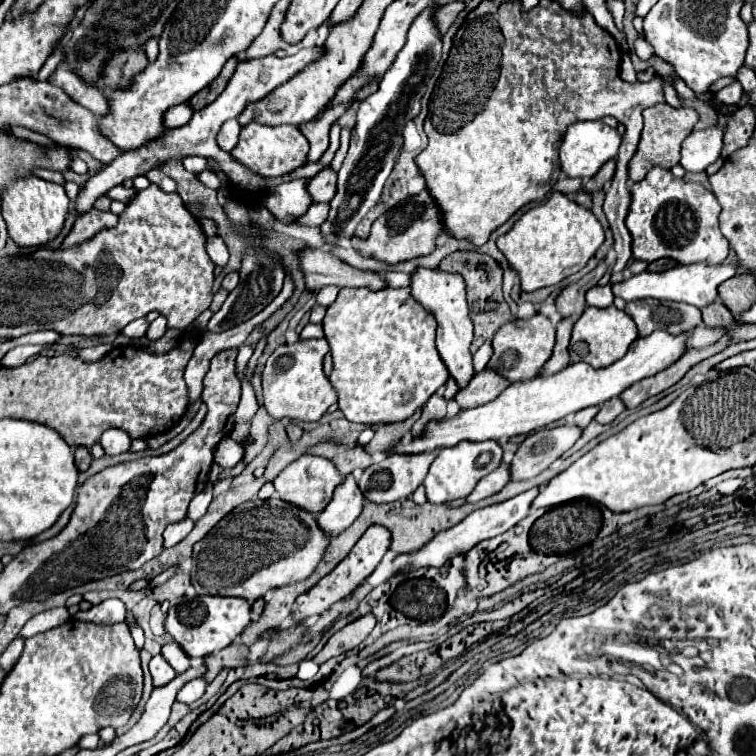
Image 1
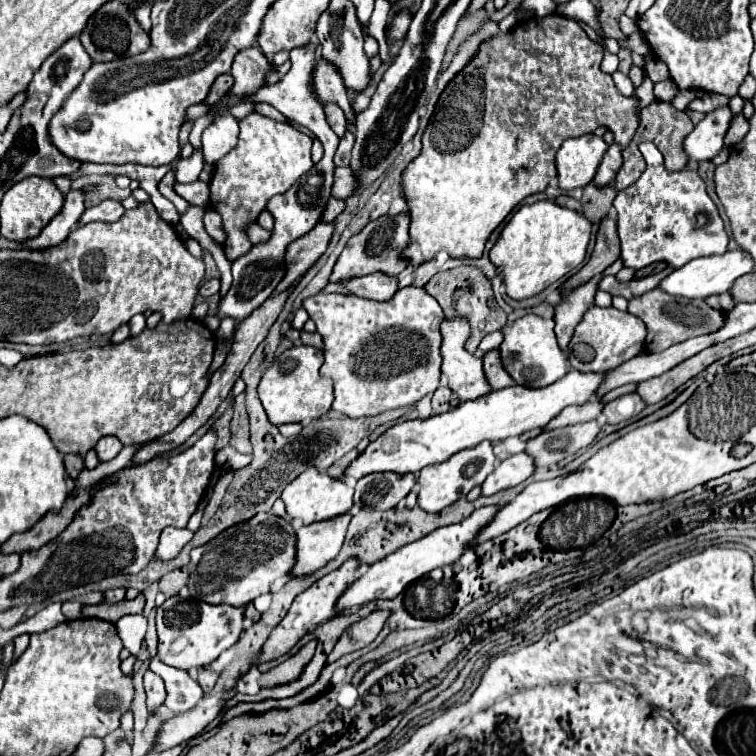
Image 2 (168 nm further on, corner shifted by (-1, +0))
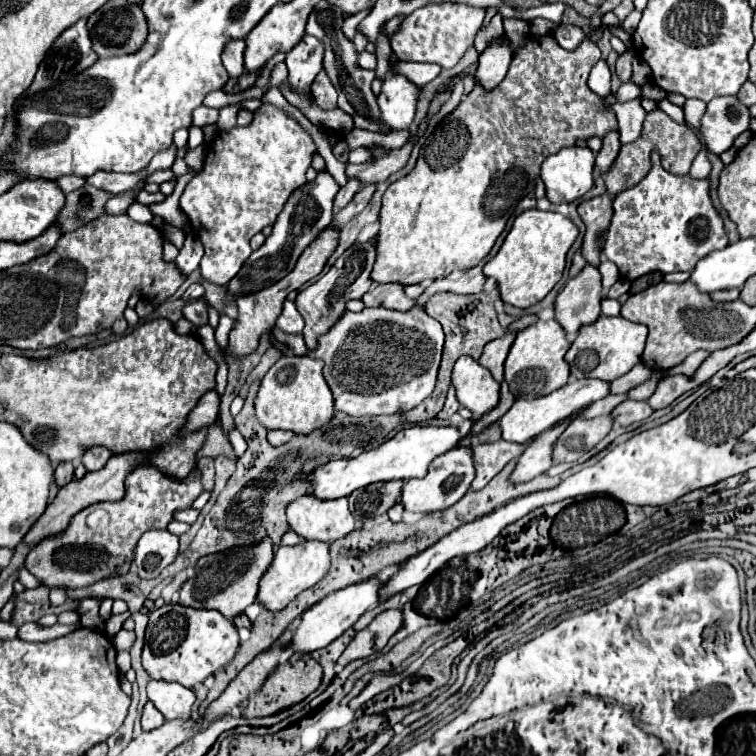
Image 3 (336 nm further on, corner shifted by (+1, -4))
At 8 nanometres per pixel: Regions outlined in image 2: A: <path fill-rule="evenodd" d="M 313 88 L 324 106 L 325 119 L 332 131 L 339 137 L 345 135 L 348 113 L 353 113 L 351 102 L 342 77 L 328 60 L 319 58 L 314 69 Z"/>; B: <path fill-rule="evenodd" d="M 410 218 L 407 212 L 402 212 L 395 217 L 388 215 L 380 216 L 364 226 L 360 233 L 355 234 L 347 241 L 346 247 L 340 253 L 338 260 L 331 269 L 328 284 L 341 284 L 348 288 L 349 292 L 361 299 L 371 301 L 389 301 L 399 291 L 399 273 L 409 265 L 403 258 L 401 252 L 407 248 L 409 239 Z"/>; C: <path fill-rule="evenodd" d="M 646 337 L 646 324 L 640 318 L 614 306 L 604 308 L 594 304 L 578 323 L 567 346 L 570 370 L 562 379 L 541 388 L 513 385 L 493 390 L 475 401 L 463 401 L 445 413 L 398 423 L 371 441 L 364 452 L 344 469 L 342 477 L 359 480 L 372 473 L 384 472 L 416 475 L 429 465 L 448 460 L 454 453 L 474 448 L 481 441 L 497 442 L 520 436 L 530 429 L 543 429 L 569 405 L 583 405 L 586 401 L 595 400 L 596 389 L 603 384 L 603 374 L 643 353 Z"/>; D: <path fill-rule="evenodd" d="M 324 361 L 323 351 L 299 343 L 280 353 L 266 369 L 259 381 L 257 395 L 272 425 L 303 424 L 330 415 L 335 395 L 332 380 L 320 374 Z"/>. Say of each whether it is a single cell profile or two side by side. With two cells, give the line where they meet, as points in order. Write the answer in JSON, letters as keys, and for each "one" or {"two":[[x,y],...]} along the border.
{"A":{"two":[[323,104],[327,101],[332,101],[341,108],[346,117]]},"B":{"two":[[395,276],[378,271],[363,276],[354,276],[340,283]]},"C":{"two":[[570,369],[581,372],[596,371],[603,373]]},"D":"one"}

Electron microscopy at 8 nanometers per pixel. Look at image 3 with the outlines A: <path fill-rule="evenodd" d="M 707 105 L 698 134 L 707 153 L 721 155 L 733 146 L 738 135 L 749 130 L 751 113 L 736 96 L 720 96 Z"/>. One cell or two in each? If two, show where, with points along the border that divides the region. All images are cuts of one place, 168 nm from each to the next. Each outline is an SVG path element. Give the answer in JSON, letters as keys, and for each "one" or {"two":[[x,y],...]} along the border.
{"A":"one"}

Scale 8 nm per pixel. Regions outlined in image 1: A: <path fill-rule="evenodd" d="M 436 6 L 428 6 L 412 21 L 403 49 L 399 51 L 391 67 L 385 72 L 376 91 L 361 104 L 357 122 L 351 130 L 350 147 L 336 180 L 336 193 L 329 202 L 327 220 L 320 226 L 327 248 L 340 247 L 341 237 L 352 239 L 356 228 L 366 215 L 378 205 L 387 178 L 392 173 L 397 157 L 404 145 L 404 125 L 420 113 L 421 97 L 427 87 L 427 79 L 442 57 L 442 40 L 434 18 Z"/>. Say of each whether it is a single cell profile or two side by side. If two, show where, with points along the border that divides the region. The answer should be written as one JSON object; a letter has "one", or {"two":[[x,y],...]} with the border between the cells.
{"A":"one"}

